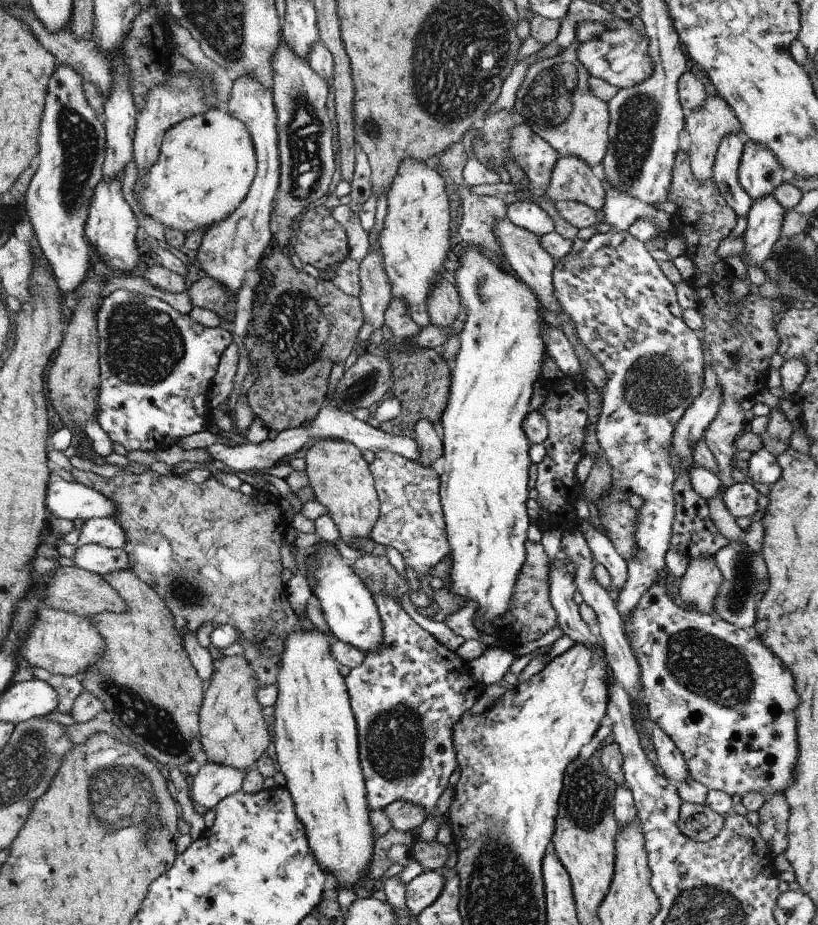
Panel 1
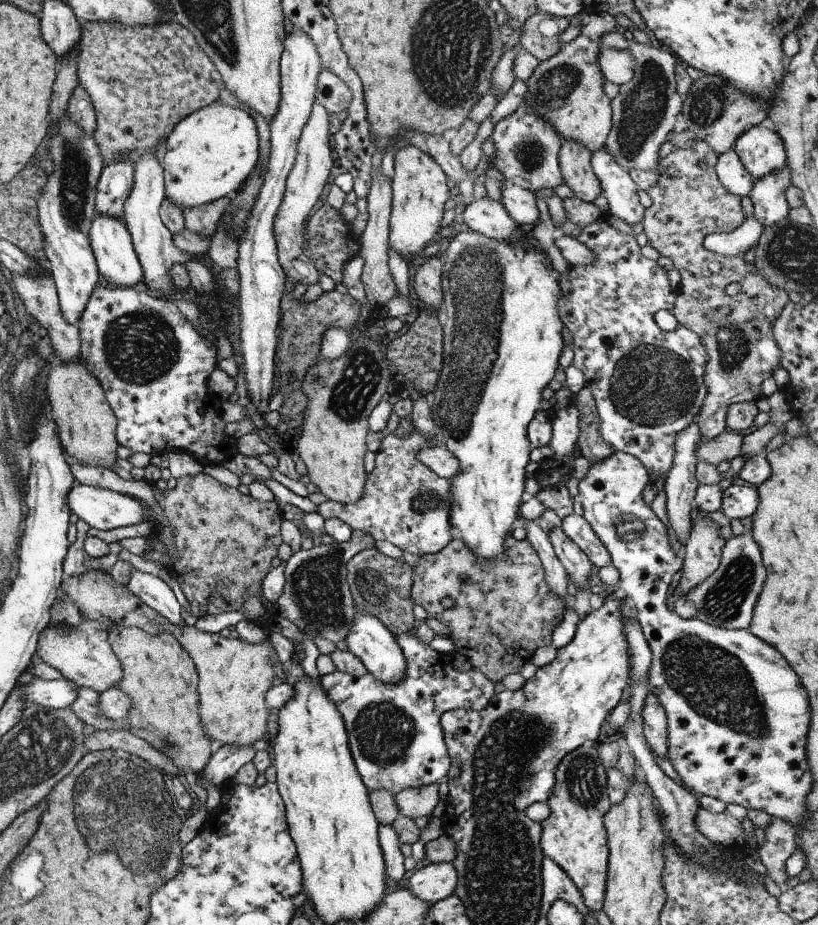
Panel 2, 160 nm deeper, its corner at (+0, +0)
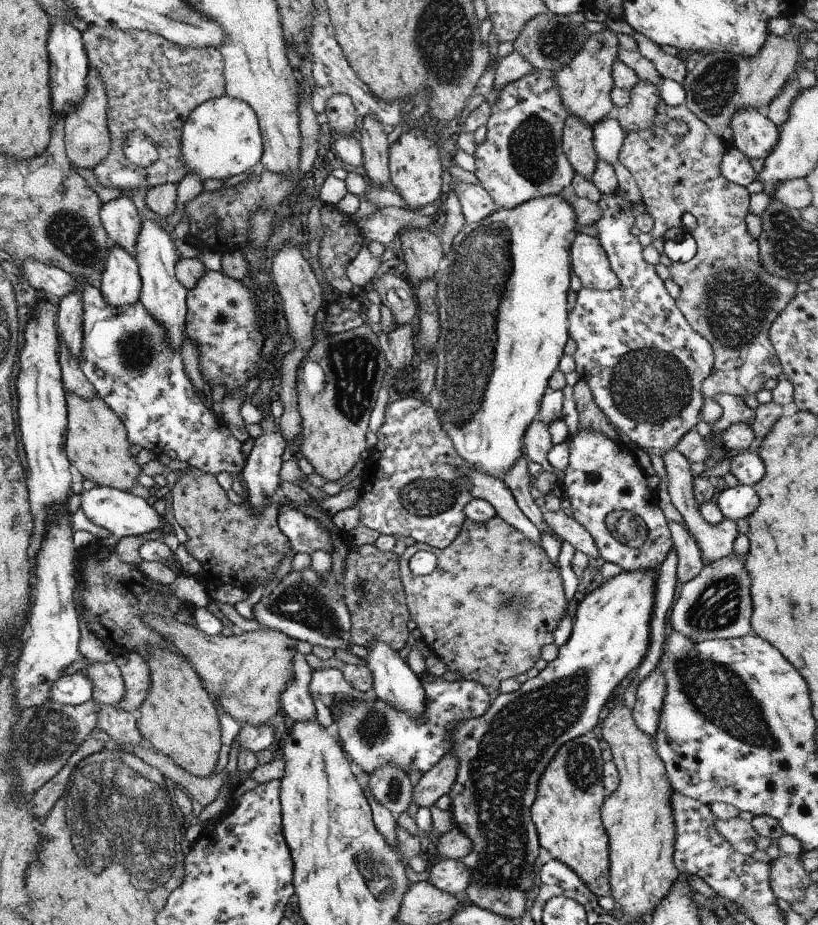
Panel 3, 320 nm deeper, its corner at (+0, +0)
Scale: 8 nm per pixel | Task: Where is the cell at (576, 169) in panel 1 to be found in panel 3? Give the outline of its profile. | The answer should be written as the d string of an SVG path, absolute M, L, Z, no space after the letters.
M568 114L562 126L562 151L575 174L591 181L596 152L592 143L592 129L578 116Z

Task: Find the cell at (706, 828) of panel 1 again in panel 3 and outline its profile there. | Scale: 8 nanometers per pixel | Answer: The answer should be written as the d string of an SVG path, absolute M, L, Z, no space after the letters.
M738 816L729 820L715 819L714 826L737 852L744 855L755 852L755 839L758 834L749 821Z

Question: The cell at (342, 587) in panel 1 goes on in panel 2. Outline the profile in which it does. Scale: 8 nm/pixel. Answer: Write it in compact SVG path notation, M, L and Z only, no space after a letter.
M358 611L355 614L356 618L344 640L348 651L361 661L366 672L371 674L375 680L386 685L392 685L403 680L406 667L405 659L394 636L374 616Z

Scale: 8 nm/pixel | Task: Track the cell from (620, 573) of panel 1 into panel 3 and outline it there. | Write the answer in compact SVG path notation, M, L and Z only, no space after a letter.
M541 508L542 519L549 531L568 541L575 551L581 551L589 558L596 558L598 550L591 535L575 519L567 517L561 510L549 511Z

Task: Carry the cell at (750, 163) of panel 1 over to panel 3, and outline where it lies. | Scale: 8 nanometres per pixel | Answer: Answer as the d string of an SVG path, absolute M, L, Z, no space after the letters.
M751 107L738 108L729 119L731 146L749 158L765 158L778 139L778 128Z

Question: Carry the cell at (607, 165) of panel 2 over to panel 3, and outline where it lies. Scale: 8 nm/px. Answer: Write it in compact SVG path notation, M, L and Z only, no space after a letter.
M608 115L601 117L591 129L596 157L613 166L625 135L622 128L613 115Z

